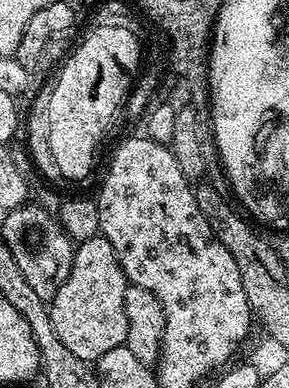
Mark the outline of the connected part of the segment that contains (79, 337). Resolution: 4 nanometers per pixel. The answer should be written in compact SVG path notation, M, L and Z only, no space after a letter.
M98 234L75 245L70 274L66 274L62 290L58 290L50 301L54 330L58 330L58 338L62 338L66 350L78 354L78 358L95 362L106 354L106 350L124 344L126 306L122 304L122 298L126 298L128 286L128 278L114 254L114 246L110 246L105 236Z

